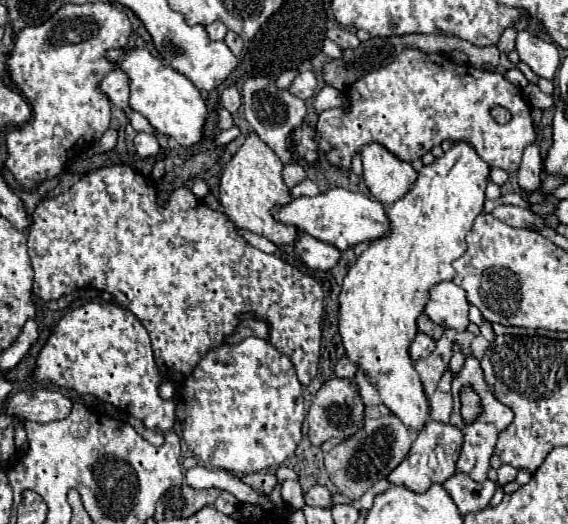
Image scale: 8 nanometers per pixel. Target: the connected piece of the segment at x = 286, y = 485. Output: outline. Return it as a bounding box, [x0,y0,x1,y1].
[282,480,304,508]

